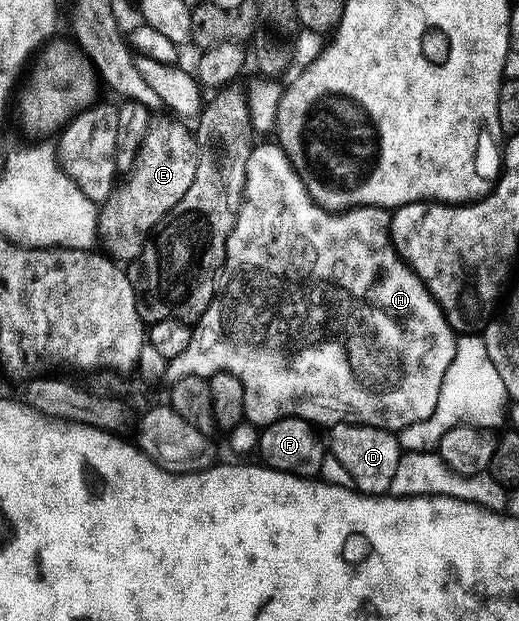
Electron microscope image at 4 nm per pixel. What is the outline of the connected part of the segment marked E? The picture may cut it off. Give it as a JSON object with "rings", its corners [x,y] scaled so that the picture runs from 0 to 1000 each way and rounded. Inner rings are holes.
{"rings":[[[299,192],[258,258],[258,269],[241,285],[243,293],[222,301],[189,337],[189,386],[198,393],[202,411],[227,422],[264,420],[316,345],[362,312],[362,300],[370,300],[378,287],[380,266],[378,225],[368,208],[364,213],[324,193]]]}

